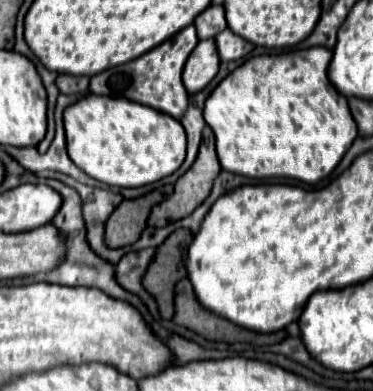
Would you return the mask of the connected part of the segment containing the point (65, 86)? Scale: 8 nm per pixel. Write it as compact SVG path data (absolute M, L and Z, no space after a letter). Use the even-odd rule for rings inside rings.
M59 74L57 88L61 90L61 94L85 94L85 92L89 92L89 78Z

